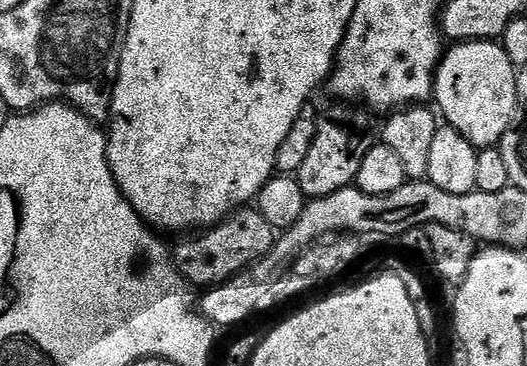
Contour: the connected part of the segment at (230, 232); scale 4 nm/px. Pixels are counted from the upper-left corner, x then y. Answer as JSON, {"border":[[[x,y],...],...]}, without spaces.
{"border":[[[242,209],[223,223],[218,223],[216,227],[210,227],[204,233],[194,234],[192,237],[185,237],[181,244],[175,247],[175,266],[190,284],[196,285],[201,289],[212,289],[220,284],[227,282],[228,279],[234,279],[261,262],[273,250],[274,243],[279,238],[278,232],[267,221],[267,217],[261,215],[257,209]]]}

